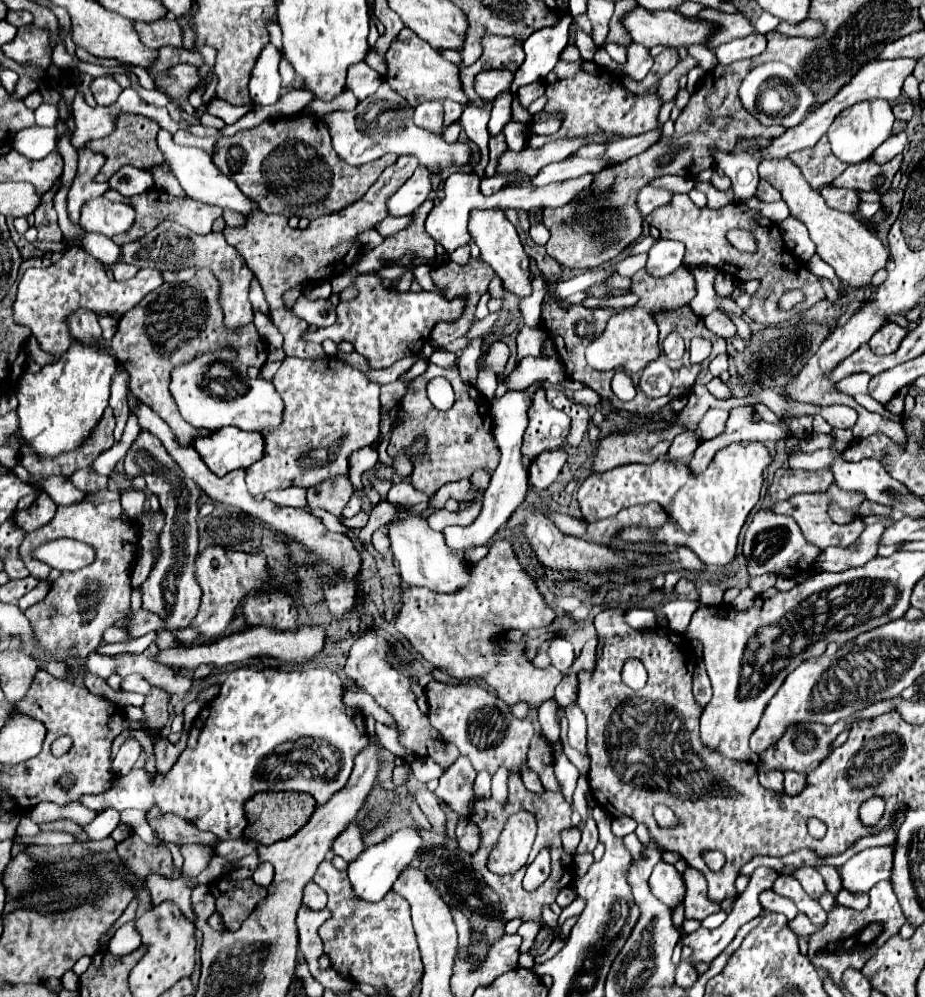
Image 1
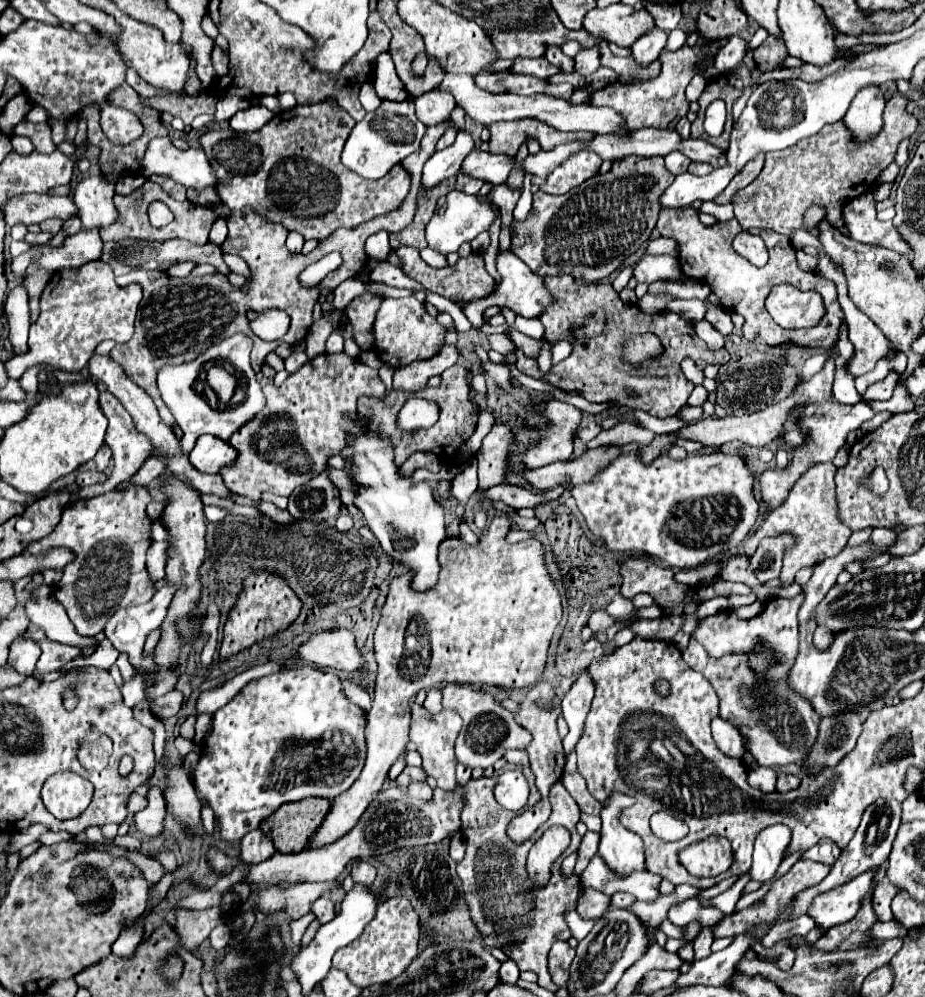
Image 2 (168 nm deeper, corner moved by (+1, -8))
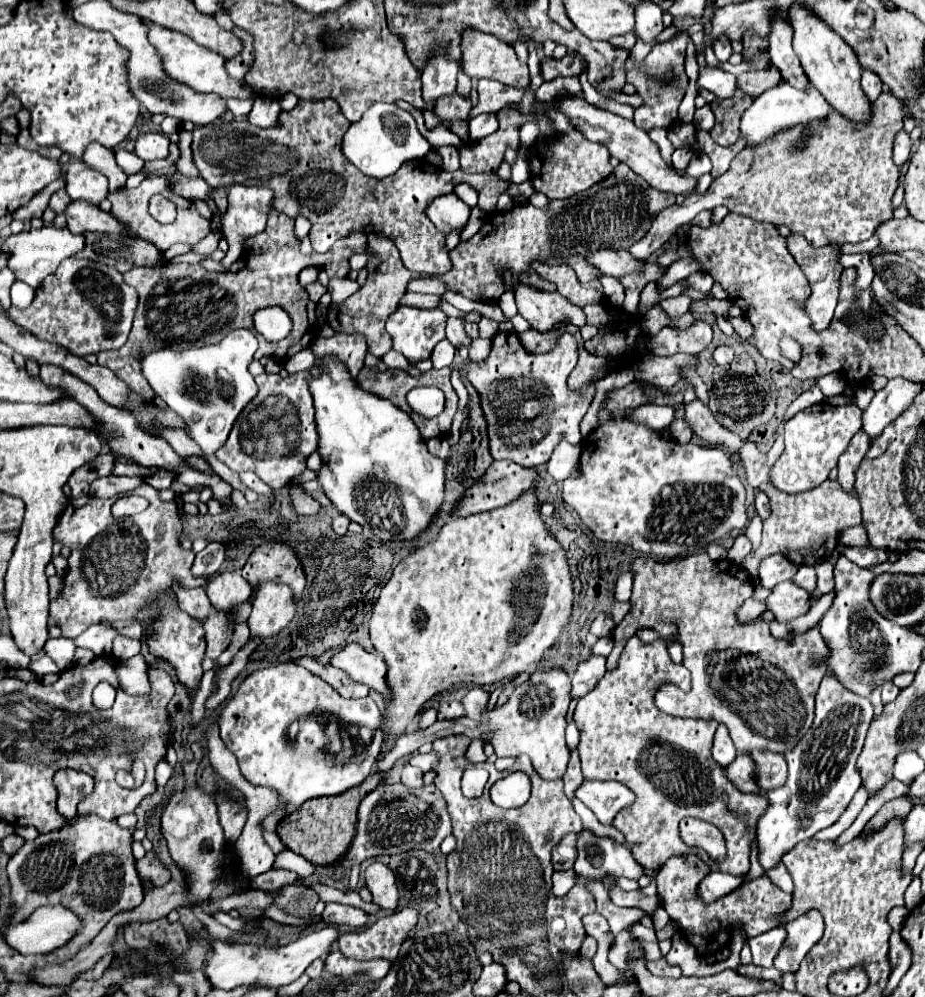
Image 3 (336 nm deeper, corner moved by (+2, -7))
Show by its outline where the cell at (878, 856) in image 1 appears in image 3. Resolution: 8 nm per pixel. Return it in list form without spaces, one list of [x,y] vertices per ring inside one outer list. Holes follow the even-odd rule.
[[[810,909],[808,913],[800,915],[798,919],[786,923],[788,937],[784,941],[784,947],[780,949],[774,967],[778,971],[796,971],[800,961],[806,957],[808,949],[820,941],[824,933],[824,919],[818,909]]]

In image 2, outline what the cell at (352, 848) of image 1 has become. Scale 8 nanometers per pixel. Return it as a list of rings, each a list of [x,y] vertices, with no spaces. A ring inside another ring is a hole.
[[[353,862],[353,866],[351,866],[351,878],[353,878],[353,882],[365,884],[367,888],[371,888],[375,878],[377,878],[377,868],[371,866],[369,862]]]

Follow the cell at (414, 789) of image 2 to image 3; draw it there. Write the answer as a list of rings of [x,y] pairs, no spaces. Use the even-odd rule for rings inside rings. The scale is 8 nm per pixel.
[[[406,765],[404,771],[402,771],[402,783],[404,783],[406,787],[410,787],[410,789],[422,787],[422,785],[424,785],[424,783],[422,783],[422,771],[416,769],[416,767],[412,767],[412,765]]]

